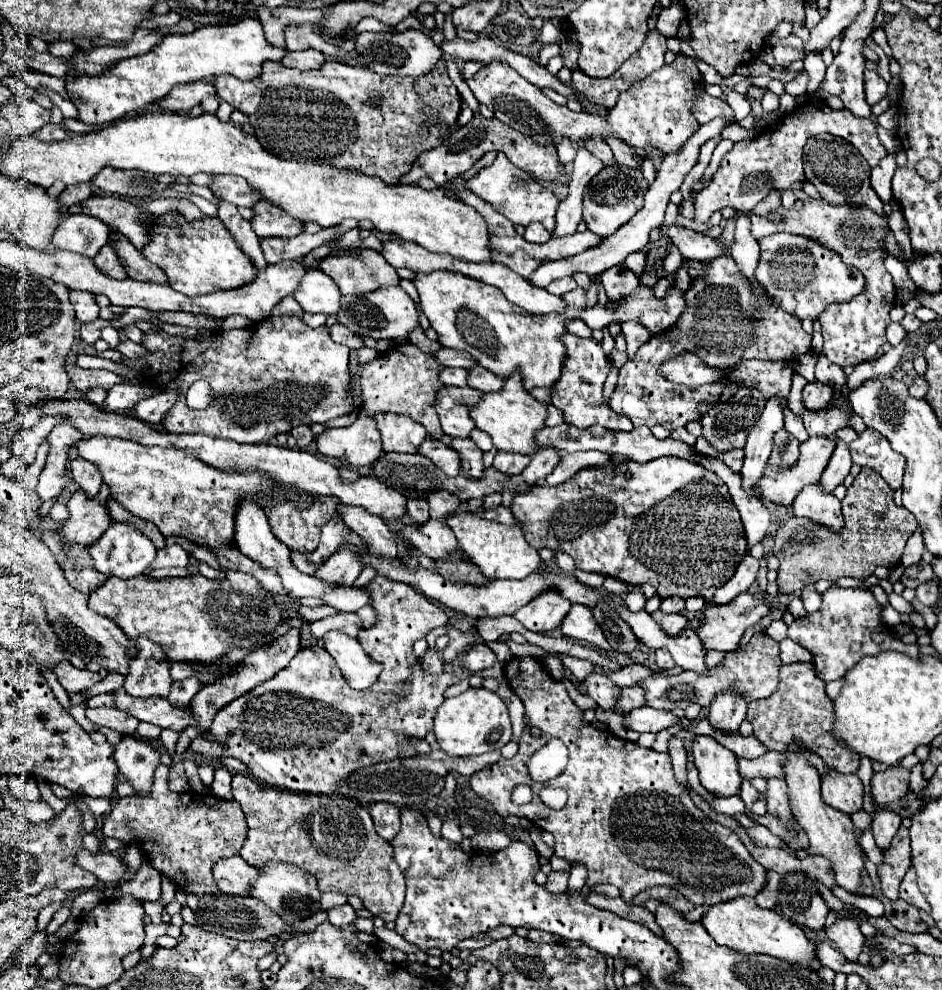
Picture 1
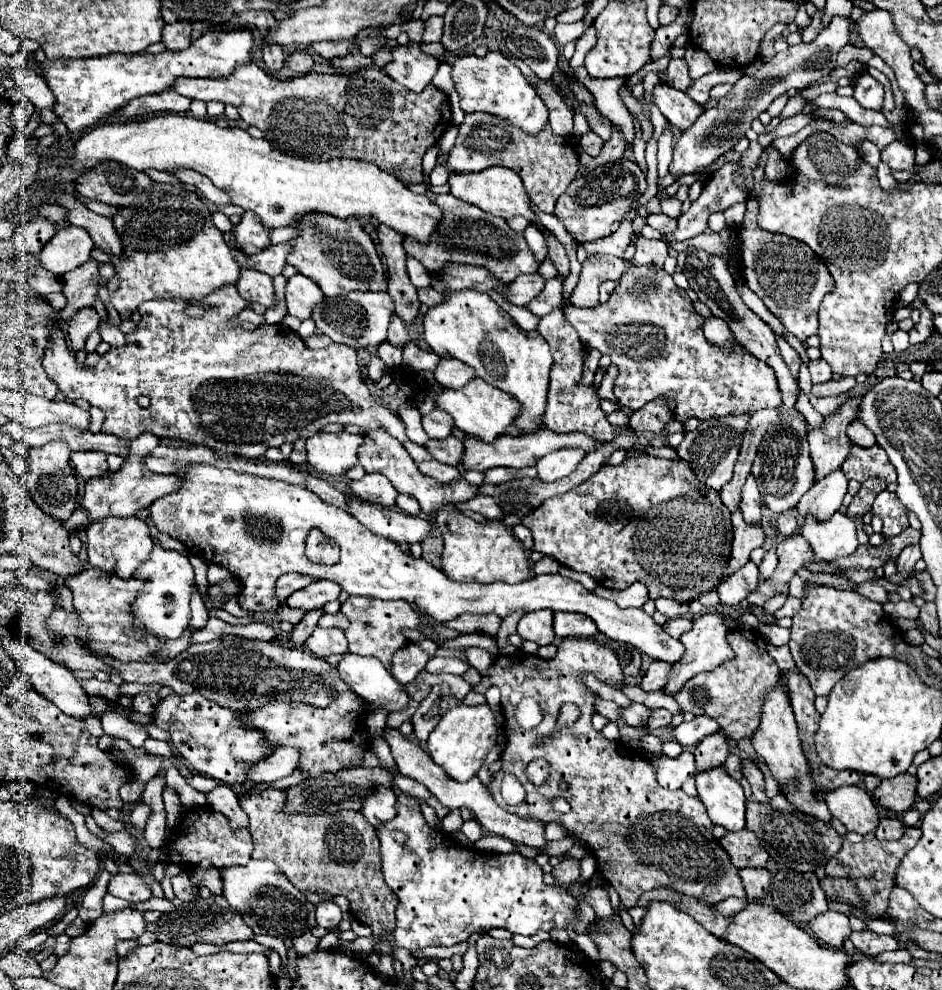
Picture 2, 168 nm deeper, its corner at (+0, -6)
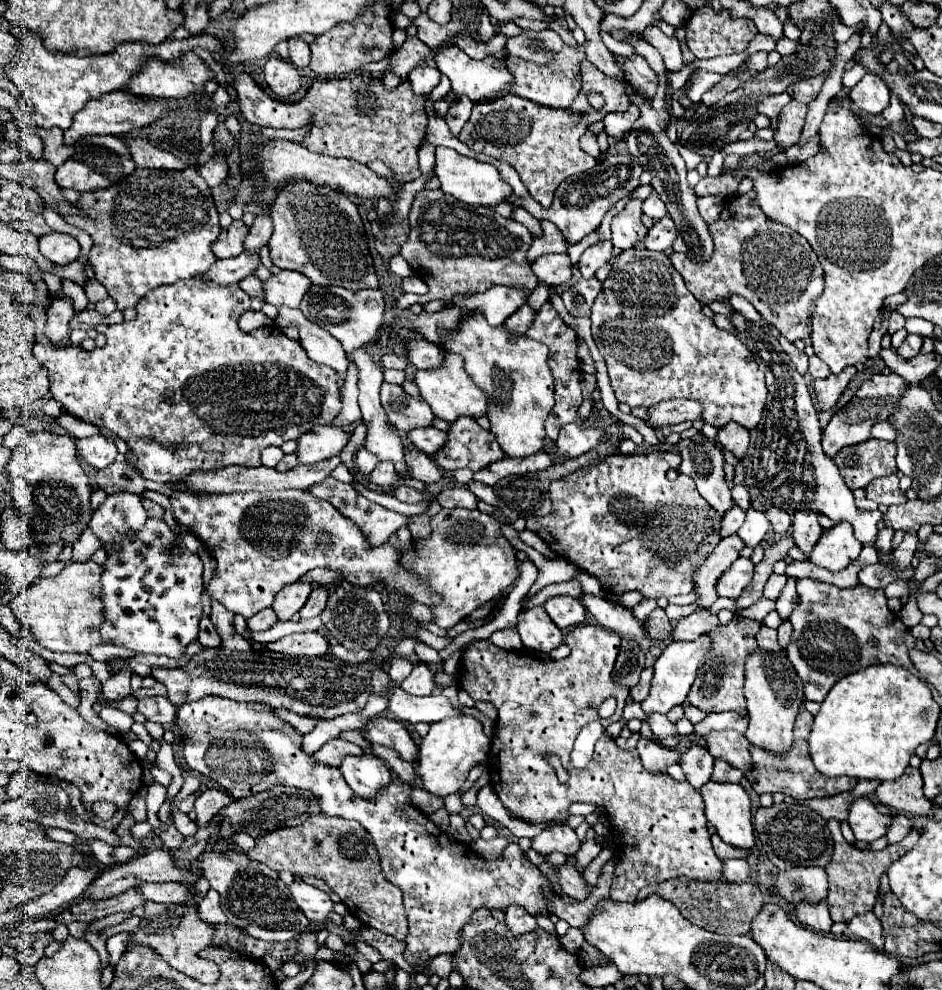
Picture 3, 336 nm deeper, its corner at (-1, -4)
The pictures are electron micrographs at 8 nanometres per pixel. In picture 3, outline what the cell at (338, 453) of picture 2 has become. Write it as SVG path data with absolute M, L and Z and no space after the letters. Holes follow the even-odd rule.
M316 426L296 440L296 458L300 464L314 464L340 454L348 442L348 432L336 426Z

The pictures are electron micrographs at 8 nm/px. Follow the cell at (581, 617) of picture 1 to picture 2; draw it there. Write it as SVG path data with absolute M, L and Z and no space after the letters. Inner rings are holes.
M555 612L553 630L559 638L593 638L599 634L591 618L575 612Z

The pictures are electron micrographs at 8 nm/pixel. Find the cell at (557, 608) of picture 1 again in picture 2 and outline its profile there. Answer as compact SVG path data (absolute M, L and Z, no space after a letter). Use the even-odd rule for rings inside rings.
M535 610L527 616L523 616L517 624L517 634L523 640L533 640L539 646L553 644L555 632L553 632L553 612L551 610Z

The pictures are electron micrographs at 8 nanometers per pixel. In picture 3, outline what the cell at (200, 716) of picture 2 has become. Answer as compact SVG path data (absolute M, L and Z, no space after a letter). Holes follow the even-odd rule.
M208 696L198 702L182 704L178 708L176 724L182 734L186 764L194 772L200 772L200 774L216 780L222 788L226 788L226 792L230 796L246 798L246 796L264 792L278 784L294 786L294 788L312 792L320 802L322 814L356 820L368 830L368 834L374 838L376 850L380 854L384 876L392 884L396 884L404 894L404 908L406 908L408 926L410 926L408 936L404 940L406 942L404 958L410 966L422 968L434 956L456 952L460 948L460 936L458 936L460 928L466 924L468 918L472 918L474 910L478 910L480 906L486 906L488 910L492 910L492 908L506 910L506 906L518 904L518 906L526 908L532 916L536 912L548 914L544 888L550 890L550 886L548 886L546 878L542 876L542 872L530 860L526 860L526 856L522 854L518 844L512 842L504 850L504 856L498 860L484 860L484 858L476 856L466 844L456 842L456 840L452 842L452 838L446 832L442 832L434 822L430 822L430 818L426 814L416 810L410 802L410 790L412 790L410 784L406 784L404 780L400 780L396 776L384 790L380 790L380 794L376 794L376 798L360 798L346 784L346 780L342 778L342 772L338 768L324 766L322 762L314 760L314 756L310 756L302 750L302 734L296 734L296 730L292 726L288 726L288 722L284 722L282 718L276 718L272 706L264 706L264 704L256 704L256 702L244 704L244 702L232 702L228 698Z

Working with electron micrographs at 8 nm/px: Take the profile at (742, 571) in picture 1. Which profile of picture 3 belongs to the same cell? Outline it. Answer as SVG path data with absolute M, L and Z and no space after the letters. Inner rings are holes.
M738 558L732 566L718 578L716 592L724 598L736 598L744 590L744 586L752 580L754 564L748 558Z

